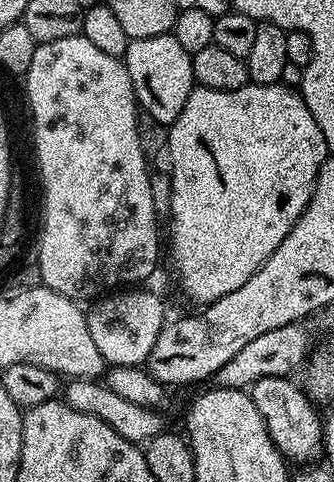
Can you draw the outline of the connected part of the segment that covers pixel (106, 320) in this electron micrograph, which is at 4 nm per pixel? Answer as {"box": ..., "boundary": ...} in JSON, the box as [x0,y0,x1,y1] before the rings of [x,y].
{"box":[85,288,164,366],"boundary":[[[122,288],[107,293],[91,305],[95,305],[91,310],[85,311],[92,341],[110,366],[142,366],[149,359],[156,336],[160,336],[164,325],[162,302],[152,291],[142,289],[146,288]]]}

